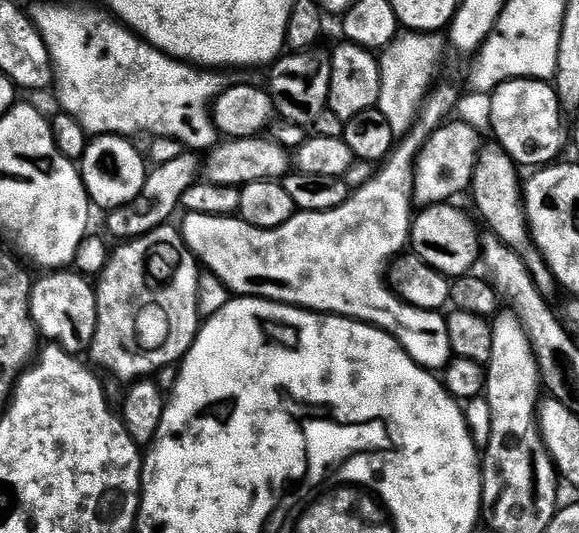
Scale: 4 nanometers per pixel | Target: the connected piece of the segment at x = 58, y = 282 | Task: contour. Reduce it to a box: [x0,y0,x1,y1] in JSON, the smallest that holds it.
[31,268,97,352]

